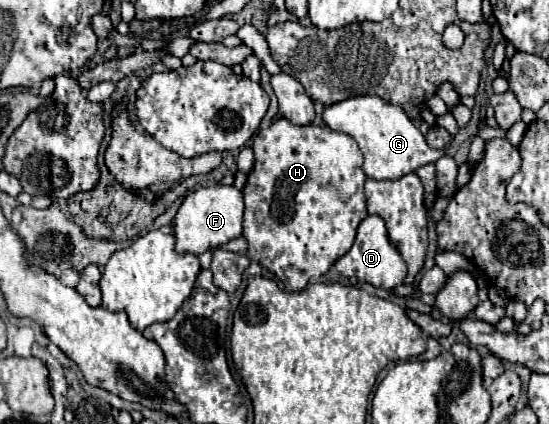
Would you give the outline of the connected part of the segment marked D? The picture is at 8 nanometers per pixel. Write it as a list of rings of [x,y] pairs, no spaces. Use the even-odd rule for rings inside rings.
[[[369,215],[367,219],[361,221],[353,247],[341,259],[337,259],[335,269],[345,279],[353,279],[355,277],[355,279],[371,283],[373,287],[385,289],[385,291],[393,291],[407,277],[407,263],[401,259],[399,251],[393,247],[393,243],[389,243],[389,237],[387,237],[387,231],[385,231],[385,223],[377,215]]]

